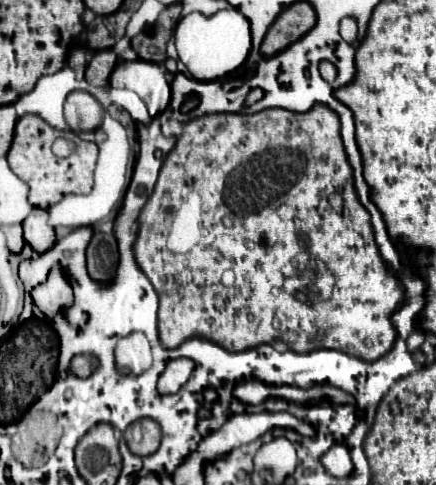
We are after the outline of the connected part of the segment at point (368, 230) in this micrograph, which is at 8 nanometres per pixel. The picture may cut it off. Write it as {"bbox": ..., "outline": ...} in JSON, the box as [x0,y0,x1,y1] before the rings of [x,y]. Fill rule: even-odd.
{"bbox":[133,105,403,361],"outline":[[[315,105],[307,113],[293,113],[287,109],[265,109],[265,111],[259,111],[253,115],[217,113],[217,115],[203,115],[199,119],[185,123],[183,135],[177,139],[177,145],[167,155],[167,159],[161,167],[161,173],[159,173],[159,179],[157,179],[155,191],[139,215],[139,231],[137,231],[133,251],[135,251],[135,261],[137,261],[139,269],[149,277],[151,285],[155,287],[155,291],[159,295],[159,339],[167,349],[179,347],[185,339],[199,335],[203,339],[211,339],[213,343],[219,343],[221,347],[227,347],[229,351],[243,351],[247,347],[257,347],[259,343],[283,341],[289,345],[291,351],[297,351],[297,353],[307,353],[313,349],[337,349],[347,355],[359,357],[363,361],[375,361],[381,355],[385,355],[395,343],[395,329],[391,327],[389,317],[391,317],[391,311],[395,311],[399,307],[399,303],[403,301],[403,289],[397,285],[397,281],[389,275],[389,271],[381,263],[381,255],[379,255],[379,249],[373,239],[373,227],[369,221],[369,213],[357,201],[357,195],[353,189],[353,171],[345,157],[343,141],[339,135],[339,117],[329,107]],[[187,191],[197,191],[203,199],[203,213],[205,213],[203,237],[191,253],[173,253],[167,249],[167,235],[171,231],[171,221],[173,221],[175,209],[181,207],[181,203],[187,197]],[[227,269],[231,269],[235,273],[235,283],[231,287],[221,283],[221,275]]]}

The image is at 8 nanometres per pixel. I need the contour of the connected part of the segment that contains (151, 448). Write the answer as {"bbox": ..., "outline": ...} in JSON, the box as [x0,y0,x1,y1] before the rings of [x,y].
{"bbox":[125,419,161,455],"outline":[[[139,419],[125,429],[125,441],[135,455],[151,455],[159,449],[161,427],[153,419]]]}

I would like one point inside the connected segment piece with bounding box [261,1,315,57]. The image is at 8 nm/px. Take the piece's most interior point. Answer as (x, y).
(297, 20)

